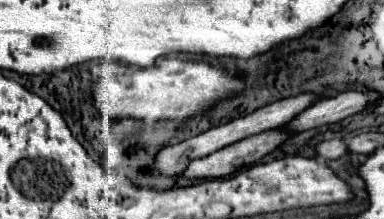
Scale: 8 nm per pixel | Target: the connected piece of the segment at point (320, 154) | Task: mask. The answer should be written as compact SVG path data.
M328 140L328 142L320 142L316 146L316 158L322 160L334 160L334 158L342 158L346 154L346 142L344 140Z

